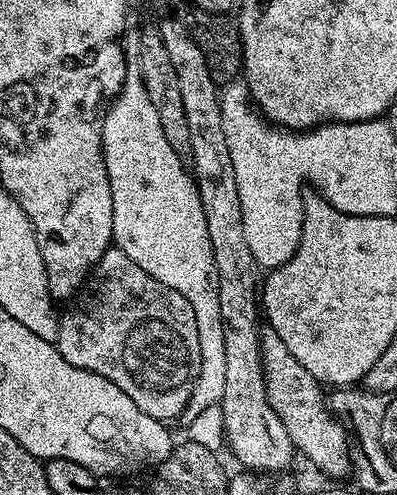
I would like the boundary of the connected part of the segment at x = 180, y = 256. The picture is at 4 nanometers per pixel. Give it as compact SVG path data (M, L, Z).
M128 65L123 90L107 107L107 115L103 121L103 159L113 196L111 237L114 245L121 252L125 252L125 256L129 256L133 264L141 264L141 268L145 268L149 276L173 288L173 292L181 292L181 296L185 296L185 300L193 304L193 316L197 316L197 340L201 344L201 368L191 399L187 401L185 414L188 419L196 418L201 416L201 412L205 412L205 408L222 403L225 392L225 336L219 311L219 296L213 285L212 267L203 266L207 225L205 212L201 208L199 189L195 186L192 171L185 165L181 155L171 147L169 140L165 140L165 132L161 132L157 108L153 108L153 100L149 100L149 92L141 80L138 65Z

